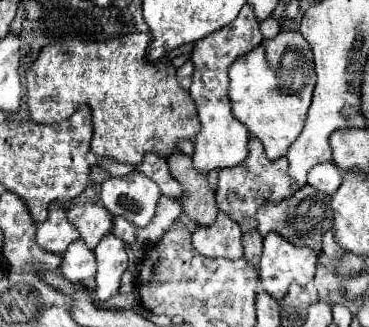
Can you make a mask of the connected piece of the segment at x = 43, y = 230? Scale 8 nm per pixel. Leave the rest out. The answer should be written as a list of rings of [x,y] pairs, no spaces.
[[[62,206],[50,208],[46,222],[38,224],[36,232],[38,246],[52,254],[62,254],[74,240],[78,240],[78,232],[72,224],[68,224],[64,208]]]

